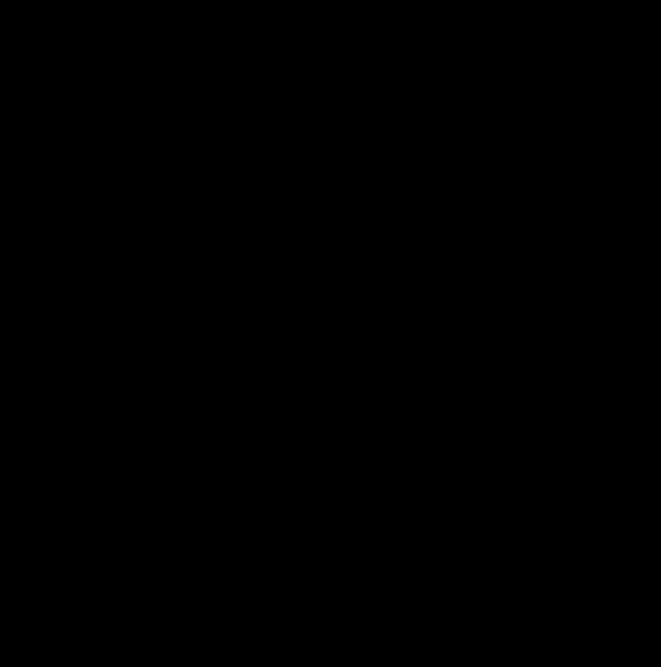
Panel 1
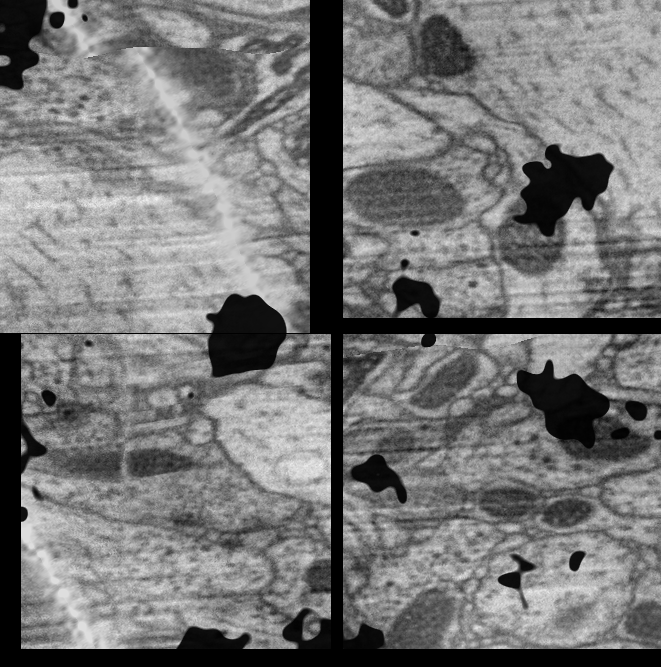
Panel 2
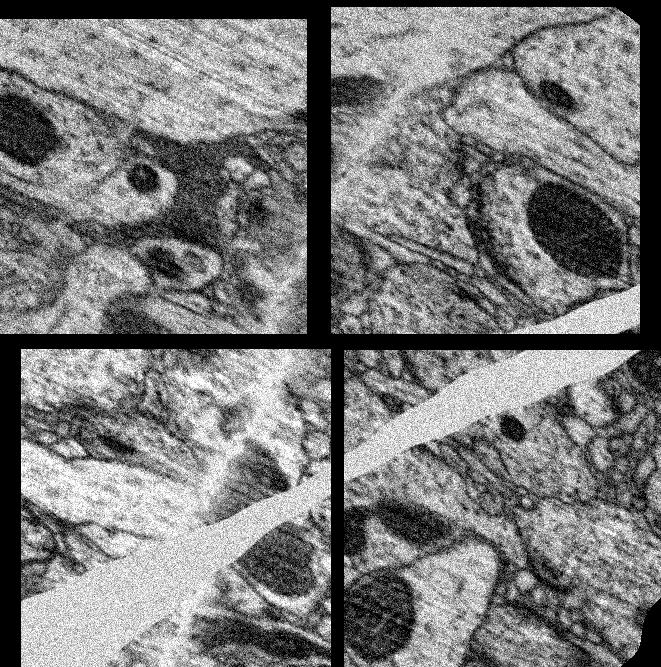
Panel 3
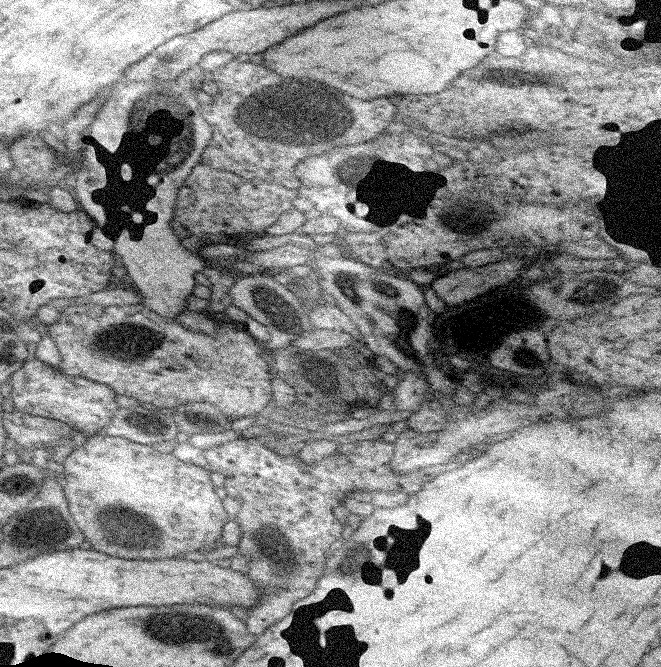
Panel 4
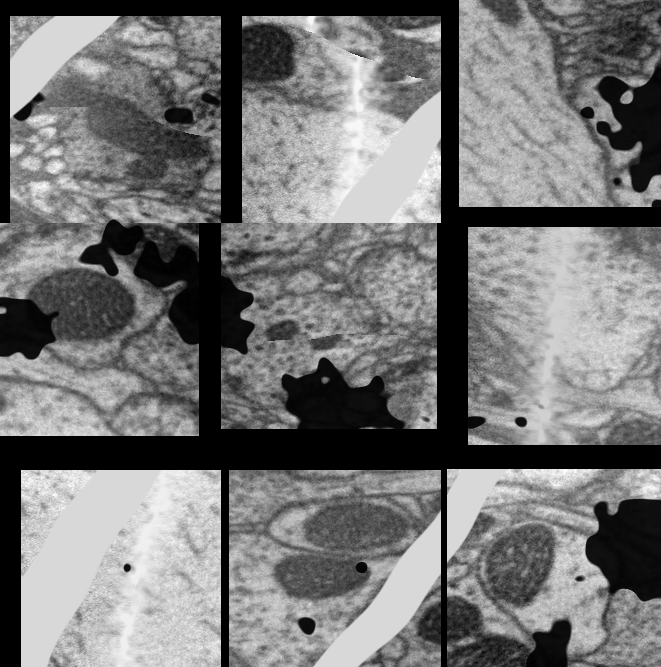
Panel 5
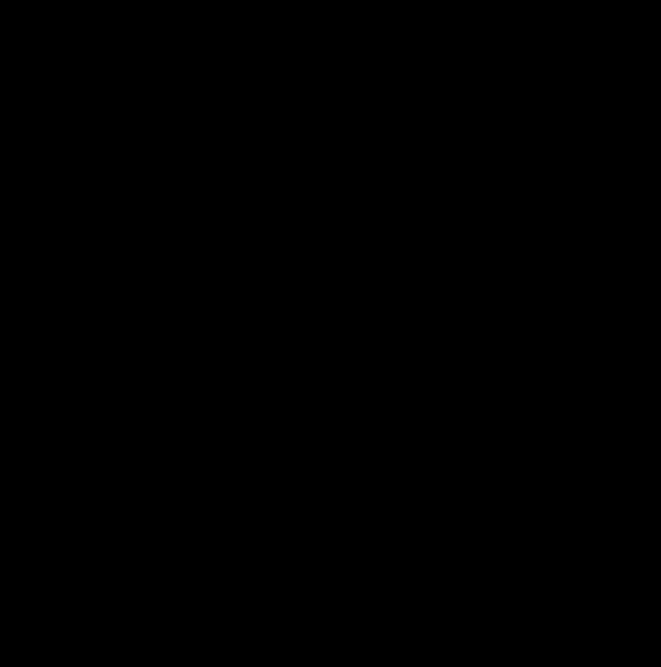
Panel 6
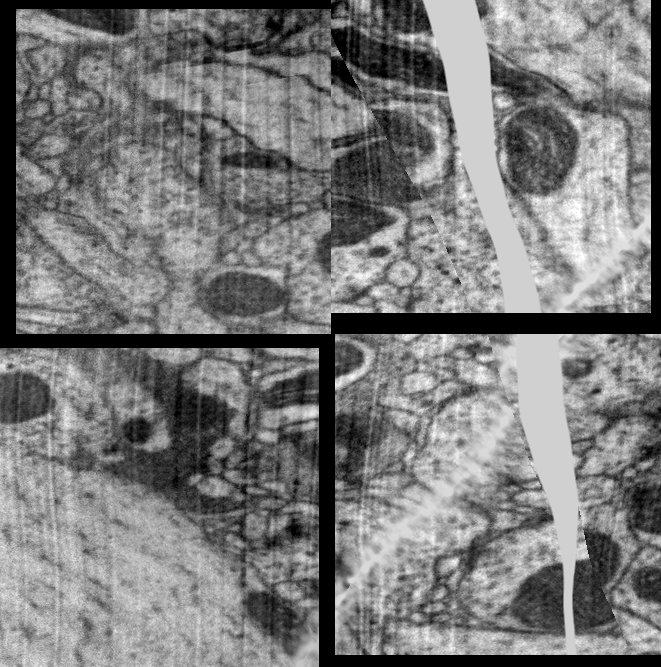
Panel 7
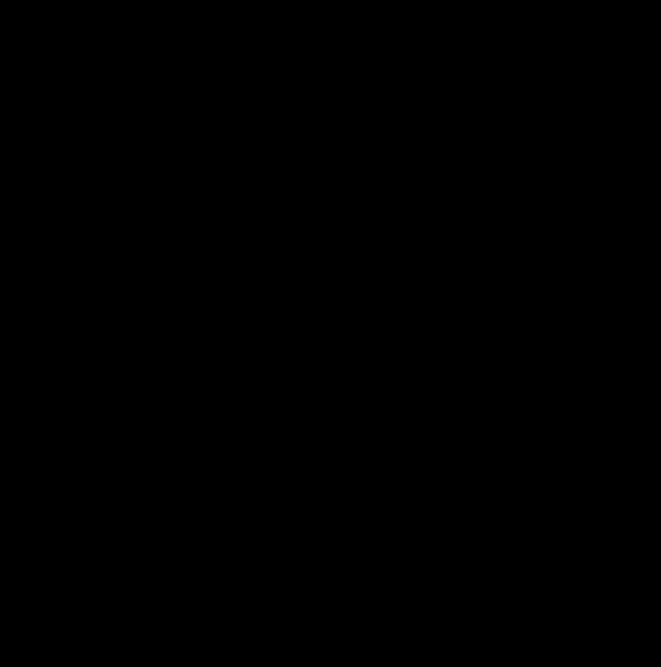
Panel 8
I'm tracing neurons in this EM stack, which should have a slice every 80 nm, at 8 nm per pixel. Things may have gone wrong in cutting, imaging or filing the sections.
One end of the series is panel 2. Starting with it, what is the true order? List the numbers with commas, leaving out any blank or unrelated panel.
2, 4, 7, 3, 5

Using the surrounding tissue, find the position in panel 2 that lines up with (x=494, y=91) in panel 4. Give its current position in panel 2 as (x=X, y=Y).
(x=211, y=481)

